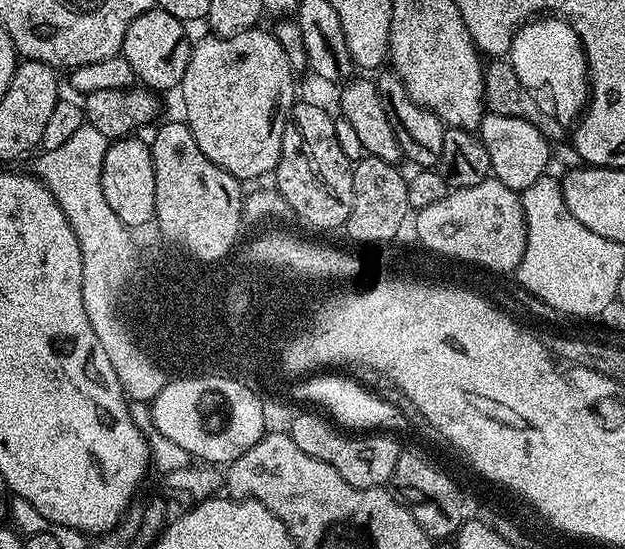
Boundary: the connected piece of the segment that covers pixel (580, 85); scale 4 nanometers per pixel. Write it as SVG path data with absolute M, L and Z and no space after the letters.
M538 16L526 22L515 32L507 61L515 68L515 76L519 76L523 88L527 88L527 92L531 92L535 104L539 104L539 108L544 114L562 124L576 123L582 117L591 97L589 62L585 58L585 49L575 28L571 28L565 19L556 16Z

